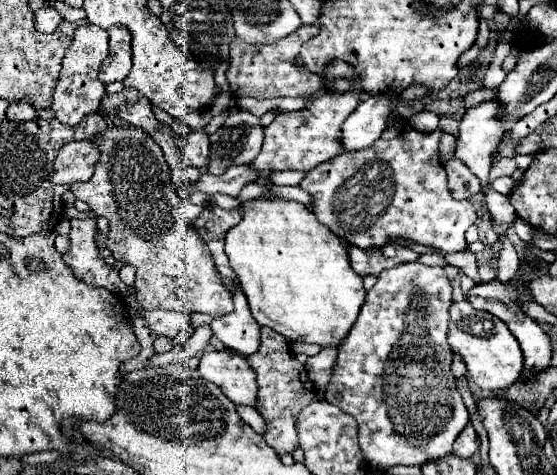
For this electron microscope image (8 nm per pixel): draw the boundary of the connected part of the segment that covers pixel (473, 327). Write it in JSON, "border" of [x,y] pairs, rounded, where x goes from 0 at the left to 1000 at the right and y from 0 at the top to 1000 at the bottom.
{"border":[[[840,632],[819,636],[808,644],[808,678],[804,678],[804,724],[811,745],[822,745],[829,762],[837,766],[840,792],[855,808],[855,817],[880,825],[919,813],[930,792],[937,787],[937,737],[930,716],[919,707],[919,699],[908,691],[898,669],[855,653],[844,644]]]}

